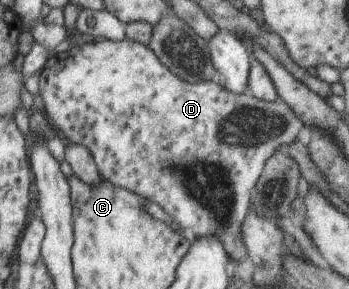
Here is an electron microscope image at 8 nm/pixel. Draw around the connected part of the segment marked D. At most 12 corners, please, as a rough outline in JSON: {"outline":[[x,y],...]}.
{"outline":[[149,45],[43,65],[45,115],[104,180],[229,259],[279,97],[183,82]]}

